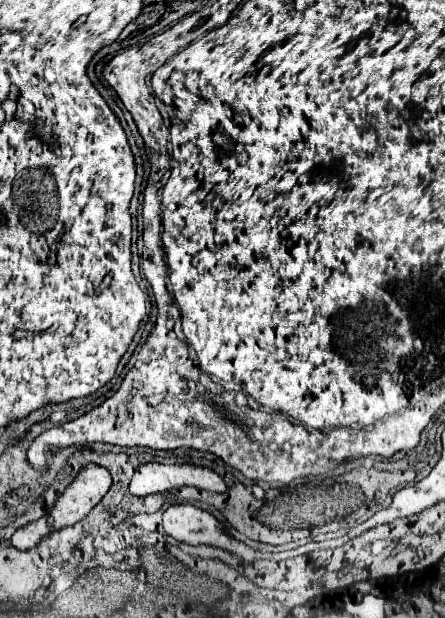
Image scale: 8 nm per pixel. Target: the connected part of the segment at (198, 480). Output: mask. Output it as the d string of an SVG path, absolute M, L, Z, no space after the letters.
M143 463L133 473L133 479L129 483L129 493L137 497L145 497L151 493L179 489L185 485L193 485L215 493L227 491L221 475L209 467L201 467L193 463L183 463L183 465Z

